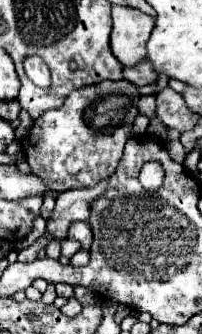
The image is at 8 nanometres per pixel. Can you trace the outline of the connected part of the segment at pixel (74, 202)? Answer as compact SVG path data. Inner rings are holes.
M102 179L98 185L92 189L68 189L62 191L56 197L56 207L48 219L48 233L54 235L54 239L60 239L66 235L70 223L74 221L88 221L90 217L90 207L92 203L106 193L108 179Z

